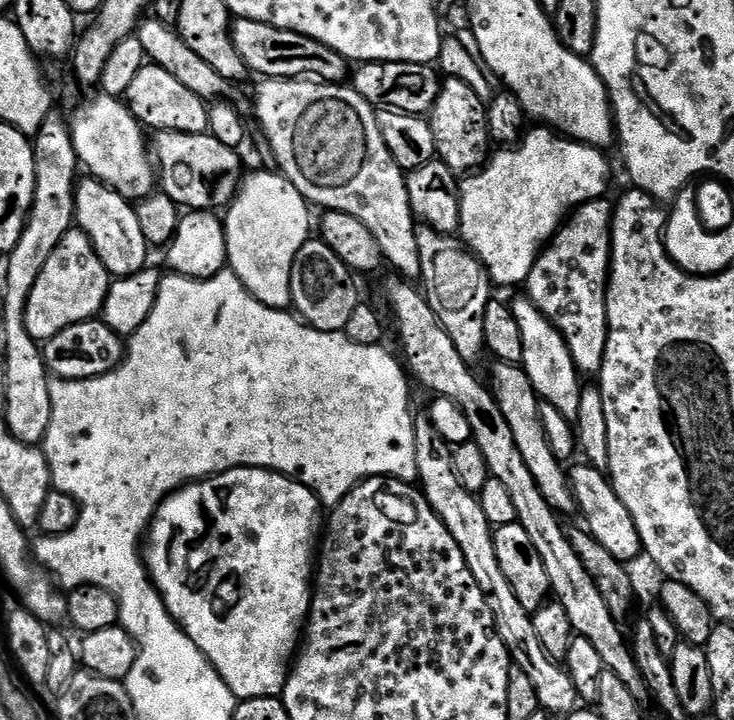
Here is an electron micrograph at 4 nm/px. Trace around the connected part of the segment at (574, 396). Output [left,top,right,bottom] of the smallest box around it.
[510,298,582,422]

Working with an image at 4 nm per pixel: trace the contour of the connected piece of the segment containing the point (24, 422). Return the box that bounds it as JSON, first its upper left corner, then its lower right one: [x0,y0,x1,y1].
[2,118,82,446]

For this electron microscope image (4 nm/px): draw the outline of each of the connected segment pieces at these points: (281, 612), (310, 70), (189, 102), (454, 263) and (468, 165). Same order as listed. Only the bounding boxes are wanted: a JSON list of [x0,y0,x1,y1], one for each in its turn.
[[146,468,322,701],[232,19,349,84],[126,62,209,134],[418,226,494,366],[430,76,493,174]]

